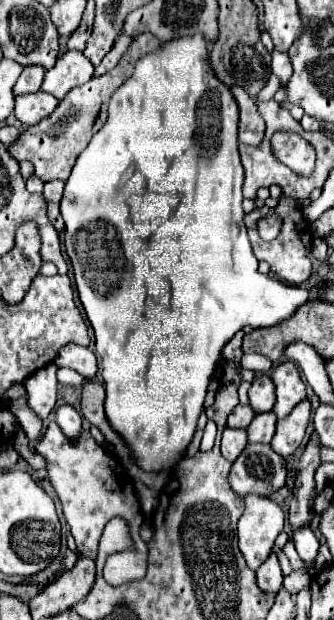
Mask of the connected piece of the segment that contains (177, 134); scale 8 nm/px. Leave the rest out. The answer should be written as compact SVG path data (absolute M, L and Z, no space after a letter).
M194 34L188 38L166 42L162 50L152 52L138 60L134 74L112 94L108 120L92 136L86 150L78 156L60 202L60 214L66 224L64 232L66 254L74 268L78 296L82 298L82 306L96 336L96 356L100 358L100 370L106 388L106 402L104 402L106 418L110 426L116 430L116 434L130 448L130 456L136 462L136 466L144 472L172 470L184 458L184 452L196 432L198 416L204 408L206 388L210 384L214 370L218 370L220 366L222 348L226 346L226 342L246 326L266 328L284 322L286 318L290 318L290 314L294 314L294 310L298 310L298 306L302 306L302 302L308 300L308 290L298 286L288 286L258 272L258 262L248 242L244 226L244 210L242 210L244 170L238 156L238 136L236 136L238 106L230 96L228 86L214 76L208 64L208 52L210 48L204 42L204 38L200 34Z

